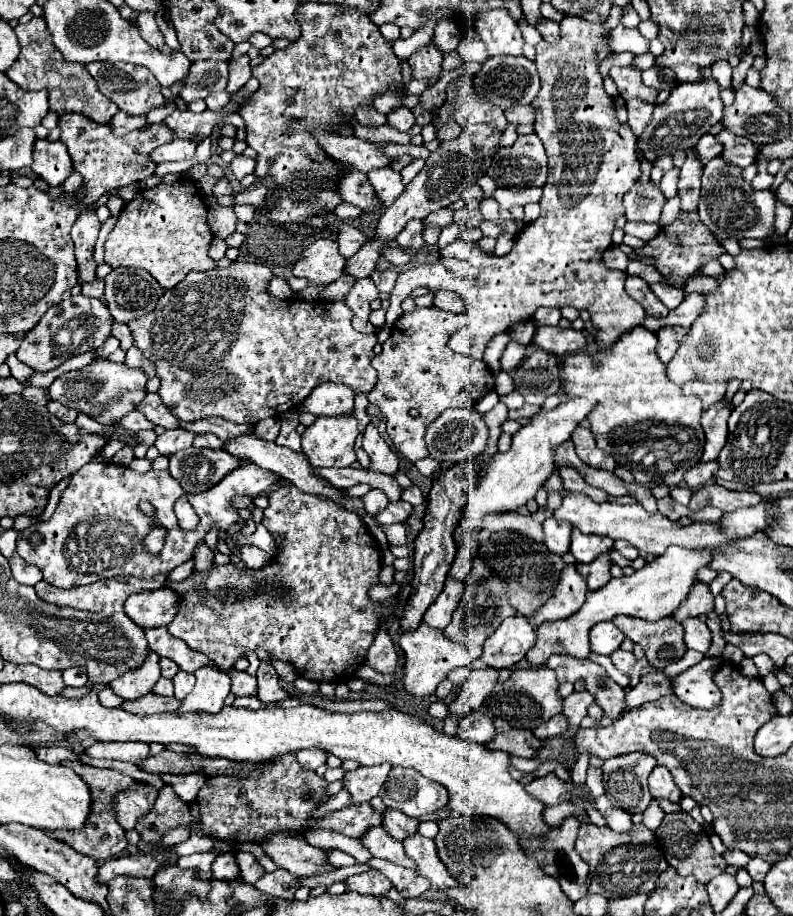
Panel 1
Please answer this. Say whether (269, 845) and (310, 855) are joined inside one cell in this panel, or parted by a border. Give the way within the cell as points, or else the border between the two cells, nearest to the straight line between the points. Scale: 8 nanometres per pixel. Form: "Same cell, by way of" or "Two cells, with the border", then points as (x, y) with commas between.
Same cell, by way of (295, 853)

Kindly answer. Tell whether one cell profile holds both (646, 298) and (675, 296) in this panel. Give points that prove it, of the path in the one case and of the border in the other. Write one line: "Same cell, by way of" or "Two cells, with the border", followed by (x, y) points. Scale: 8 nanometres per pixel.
Two cells, with the border (650, 285), (651, 290), (655, 293), (655, 296), (660, 300), (660, 303), (663, 303), (669, 309)

